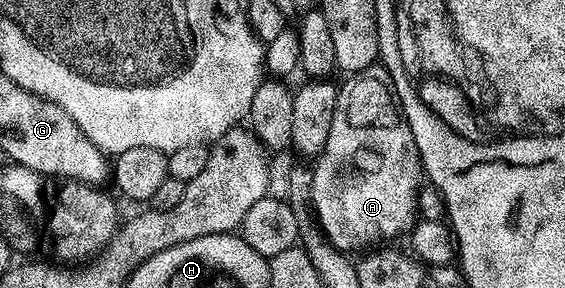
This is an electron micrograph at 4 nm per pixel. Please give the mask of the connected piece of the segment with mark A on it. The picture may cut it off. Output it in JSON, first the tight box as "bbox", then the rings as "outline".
{"bbox":[310,63,422,254],"outline":[[[379,63],[371,64],[366,70],[351,73],[348,80],[343,85],[339,85],[336,93],[336,109],[334,110],[334,122],[330,122],[330,138],[326,138],[326,146],[319,156],[315,157],[316,168],[311,169],[312,187],[310,195],[312,197],[312,207],[314,215],[320,221],[320,228],[324,235],[328,237],[336,248],[345,254],[355,253],[355,248],[367,249],[369,246],[376,246],[379,240],[388,240],[391,236],[396,236],[404,227],[415,225],[418,220],[418,197],[422,187],[422,169],[420,166],[420,155],[418,146],[414,142],[414,134],[410,134],[410,126],[404,117],[404,109],[400,107],[400,101],[396,98],[396,90],[392,86],[390,74]]]}

